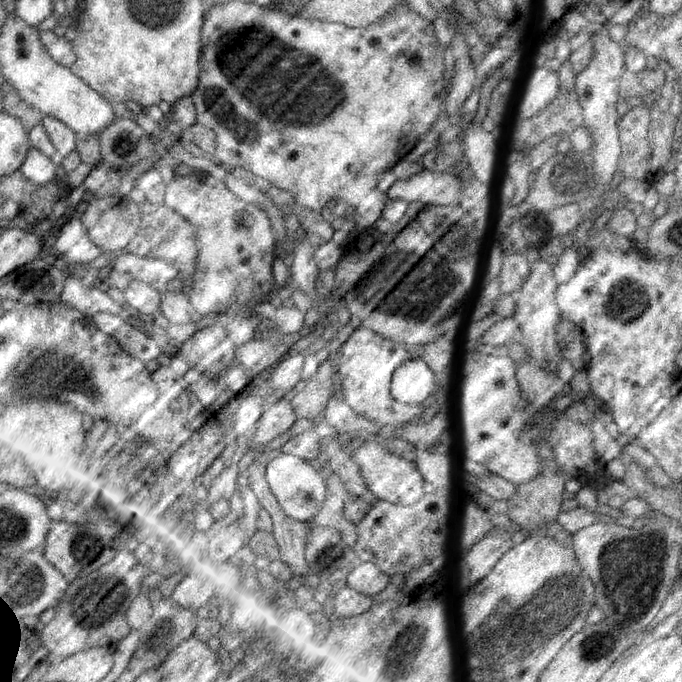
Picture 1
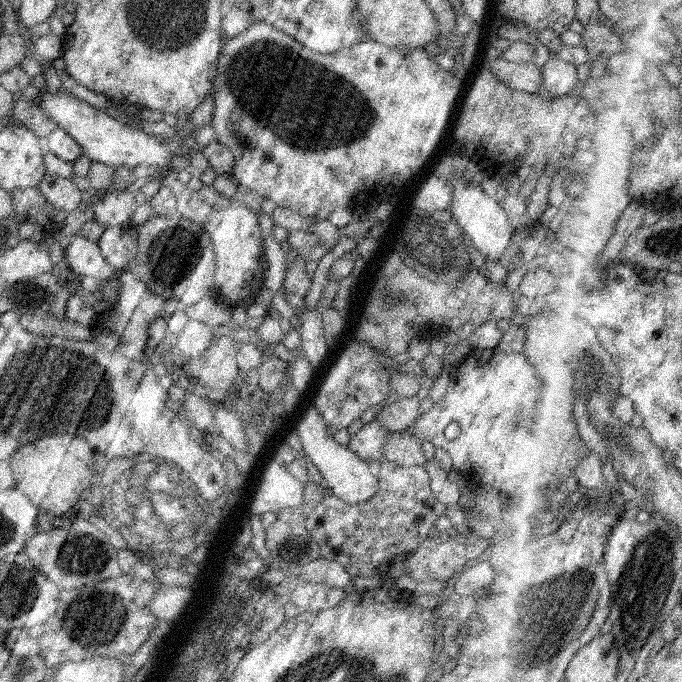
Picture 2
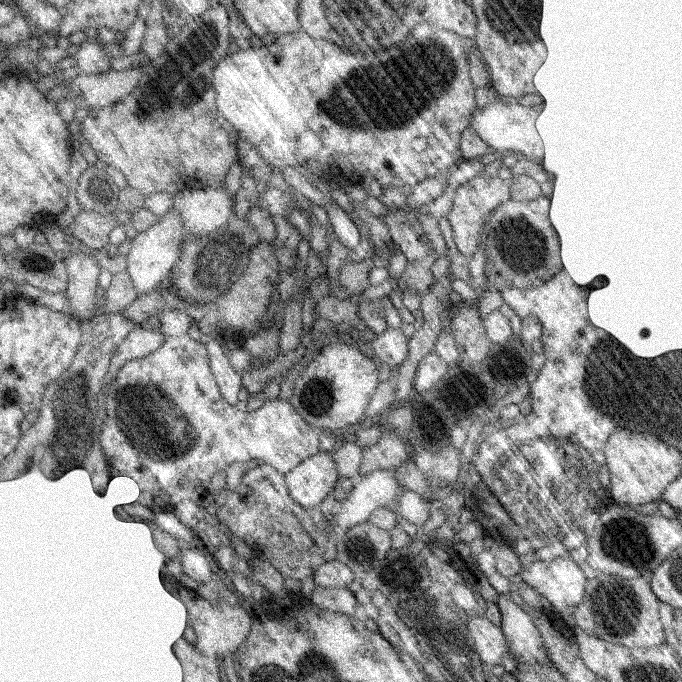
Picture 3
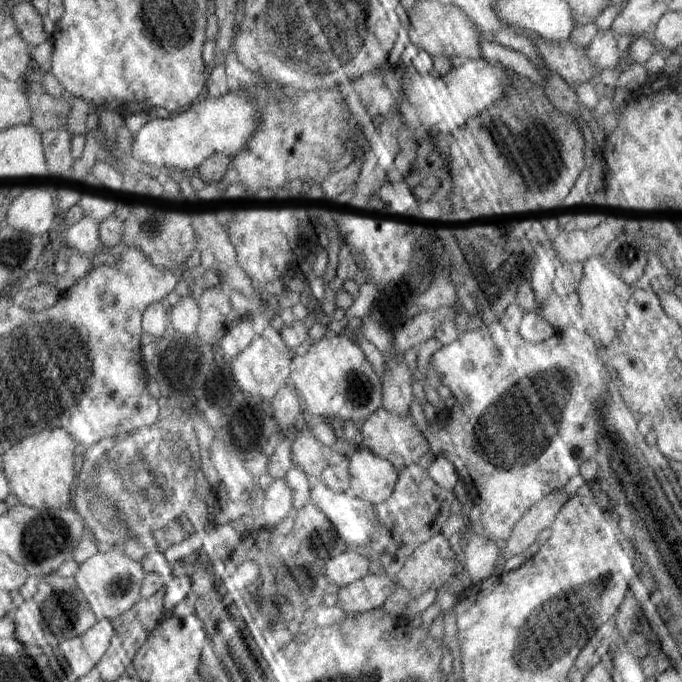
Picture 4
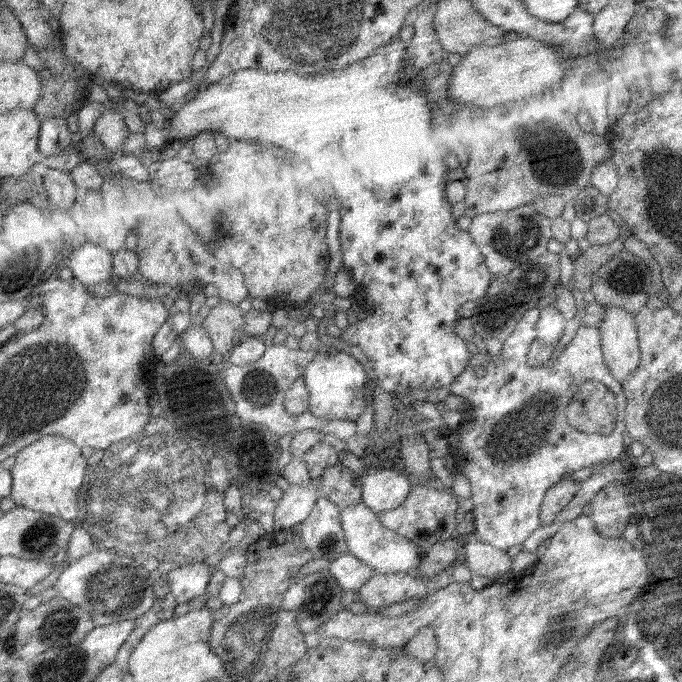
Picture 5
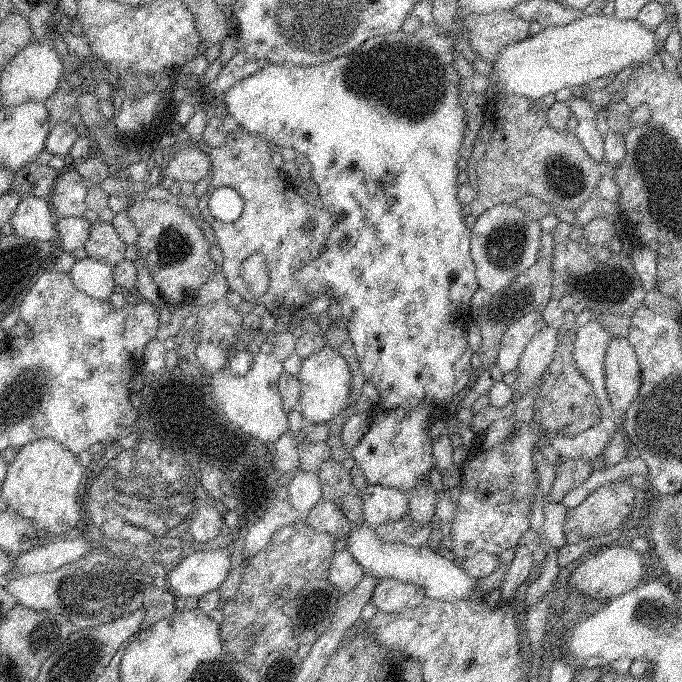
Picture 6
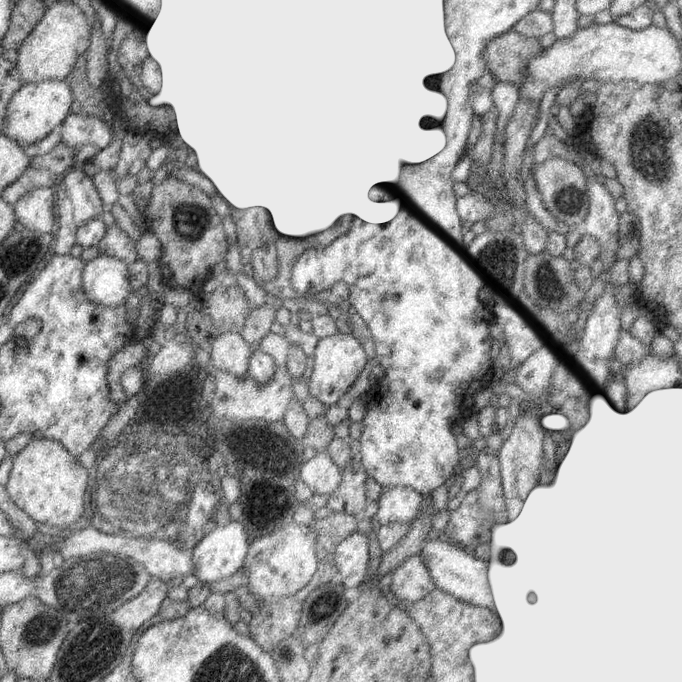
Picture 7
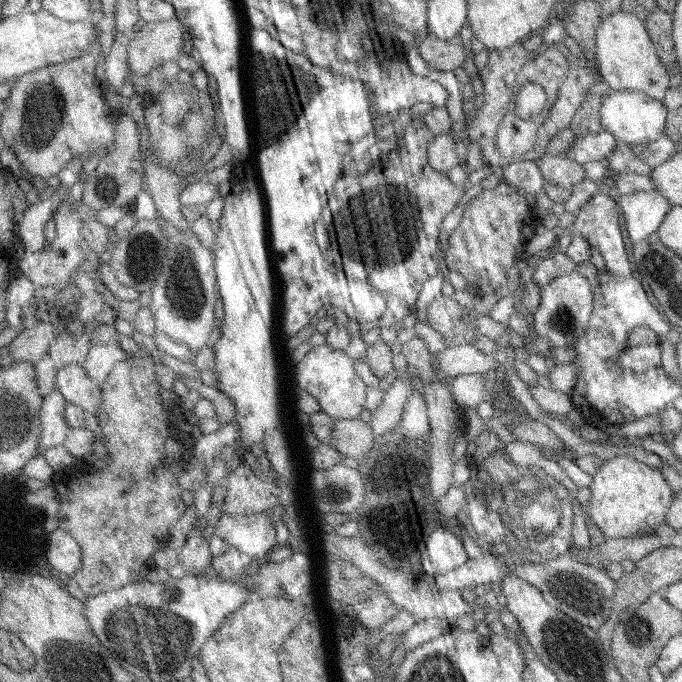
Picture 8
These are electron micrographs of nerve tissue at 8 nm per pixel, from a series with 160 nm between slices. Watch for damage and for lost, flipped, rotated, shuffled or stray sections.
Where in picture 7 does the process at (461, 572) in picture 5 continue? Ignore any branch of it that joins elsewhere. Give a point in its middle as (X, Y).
(411, 583)

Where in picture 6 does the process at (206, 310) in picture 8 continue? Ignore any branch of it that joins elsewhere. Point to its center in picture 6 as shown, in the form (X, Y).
(503, 243)

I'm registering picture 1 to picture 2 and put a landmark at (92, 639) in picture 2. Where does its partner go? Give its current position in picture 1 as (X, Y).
(88, 626)

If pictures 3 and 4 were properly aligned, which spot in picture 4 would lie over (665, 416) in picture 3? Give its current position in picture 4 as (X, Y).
(16, 410)

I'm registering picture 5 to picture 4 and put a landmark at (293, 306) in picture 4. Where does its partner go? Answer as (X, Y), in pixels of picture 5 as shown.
(300, 319)

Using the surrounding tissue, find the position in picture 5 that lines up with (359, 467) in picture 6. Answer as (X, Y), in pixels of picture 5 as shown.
(366, 465)

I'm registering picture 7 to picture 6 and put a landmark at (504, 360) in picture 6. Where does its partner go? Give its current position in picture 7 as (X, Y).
(517, 345)

